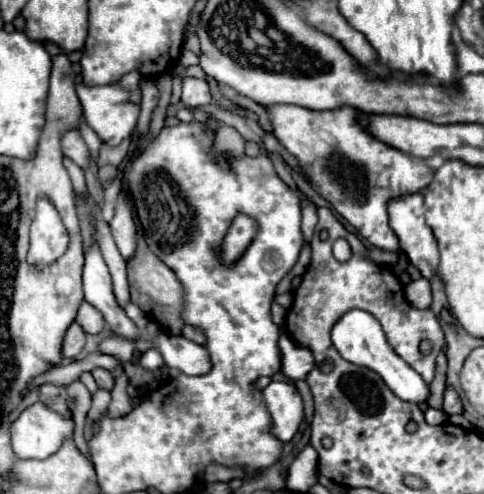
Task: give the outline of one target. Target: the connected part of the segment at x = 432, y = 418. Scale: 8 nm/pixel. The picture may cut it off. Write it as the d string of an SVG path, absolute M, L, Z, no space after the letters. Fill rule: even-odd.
M428 408L424 414L426 414L426 422L428 422L428 424L432 424L432 426L444 424L444 422L448 420L446 412L442 412L442 410L436 410L436 408Z

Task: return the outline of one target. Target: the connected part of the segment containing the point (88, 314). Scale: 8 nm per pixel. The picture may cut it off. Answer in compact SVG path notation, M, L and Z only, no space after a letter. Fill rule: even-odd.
M82 302L80 308L78 308L78 316L76 316L76 322L84 328L84 332L94 332L94 334L100 334L104 328L106 328L106 320L102 320L102 312L98 312L92 304L88 302Z

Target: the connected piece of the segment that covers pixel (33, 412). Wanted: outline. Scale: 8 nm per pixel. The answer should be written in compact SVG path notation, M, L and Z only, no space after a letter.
M36 402L36 404L28 406L26 410L22 410L22 414L12 422L12 448L14 448L18 458L44 460L44 458L52 456L54 452L58 452L62 442L66 438L70 438L72 432L74 432L74 422L72 420L64 420L60 414L48 410L40 402Z

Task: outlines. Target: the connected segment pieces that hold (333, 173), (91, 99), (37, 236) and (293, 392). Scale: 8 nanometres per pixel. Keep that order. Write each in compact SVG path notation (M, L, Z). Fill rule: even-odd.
M278 104L266 108L278 142L298 158L310 186L326 198L372 246L398 252L398 236L388 224L388 202L398 196L422 192L434 178L434 168L386 146L366 130L366 114L342 106L336 110L308 110Z
M78 84L76 92L82 102L86 122L100 136L102 142L106 142L110 146L118 146L124 138L128 138L134 132L138 116L140 116L140 104L130 102L130 92L126 92L126 88L122 88L118 84L106 84L106 86Z
M38 198L36 218L30 228L30 252L28 262L42 268L62 256L68 248L68 232L56 212L56 208L46 200Z
M272 380L262 390L262 396L274 422L272 432L280 440L290 442L304 420L304 402L302 402L300 392L296 390L292 382Z

